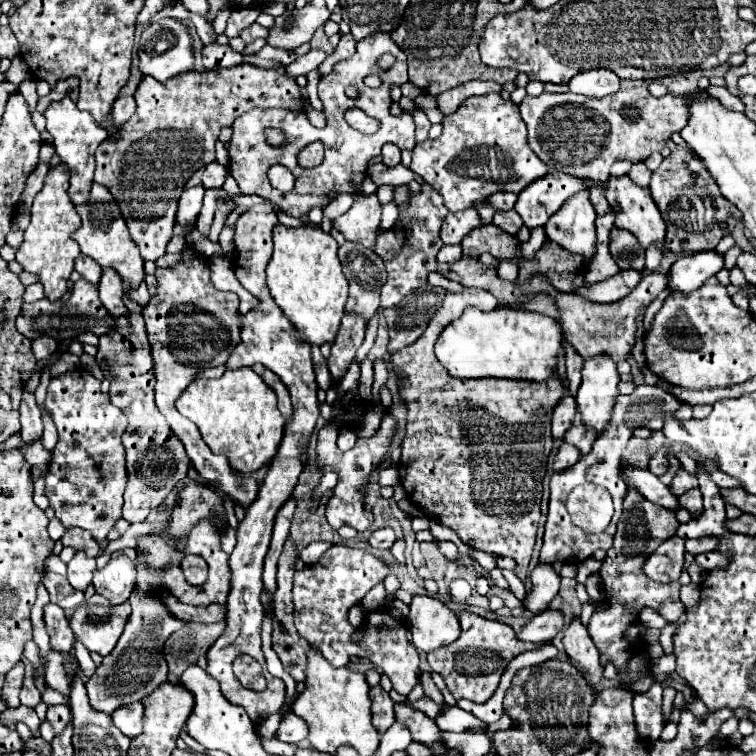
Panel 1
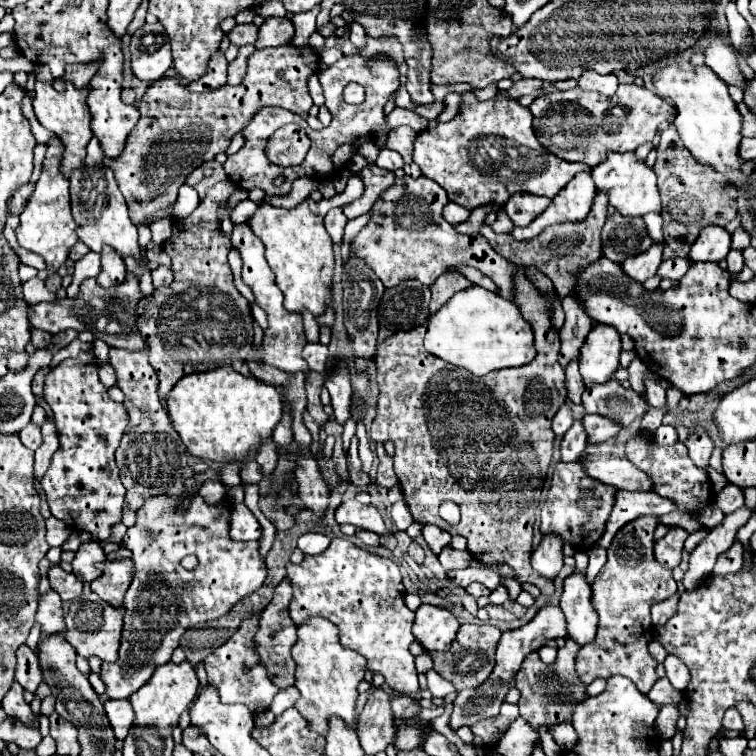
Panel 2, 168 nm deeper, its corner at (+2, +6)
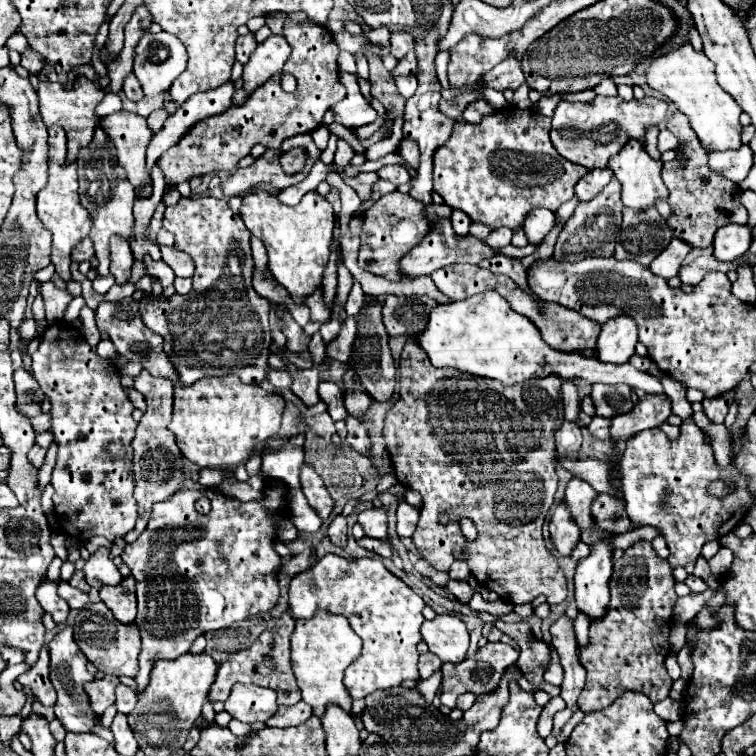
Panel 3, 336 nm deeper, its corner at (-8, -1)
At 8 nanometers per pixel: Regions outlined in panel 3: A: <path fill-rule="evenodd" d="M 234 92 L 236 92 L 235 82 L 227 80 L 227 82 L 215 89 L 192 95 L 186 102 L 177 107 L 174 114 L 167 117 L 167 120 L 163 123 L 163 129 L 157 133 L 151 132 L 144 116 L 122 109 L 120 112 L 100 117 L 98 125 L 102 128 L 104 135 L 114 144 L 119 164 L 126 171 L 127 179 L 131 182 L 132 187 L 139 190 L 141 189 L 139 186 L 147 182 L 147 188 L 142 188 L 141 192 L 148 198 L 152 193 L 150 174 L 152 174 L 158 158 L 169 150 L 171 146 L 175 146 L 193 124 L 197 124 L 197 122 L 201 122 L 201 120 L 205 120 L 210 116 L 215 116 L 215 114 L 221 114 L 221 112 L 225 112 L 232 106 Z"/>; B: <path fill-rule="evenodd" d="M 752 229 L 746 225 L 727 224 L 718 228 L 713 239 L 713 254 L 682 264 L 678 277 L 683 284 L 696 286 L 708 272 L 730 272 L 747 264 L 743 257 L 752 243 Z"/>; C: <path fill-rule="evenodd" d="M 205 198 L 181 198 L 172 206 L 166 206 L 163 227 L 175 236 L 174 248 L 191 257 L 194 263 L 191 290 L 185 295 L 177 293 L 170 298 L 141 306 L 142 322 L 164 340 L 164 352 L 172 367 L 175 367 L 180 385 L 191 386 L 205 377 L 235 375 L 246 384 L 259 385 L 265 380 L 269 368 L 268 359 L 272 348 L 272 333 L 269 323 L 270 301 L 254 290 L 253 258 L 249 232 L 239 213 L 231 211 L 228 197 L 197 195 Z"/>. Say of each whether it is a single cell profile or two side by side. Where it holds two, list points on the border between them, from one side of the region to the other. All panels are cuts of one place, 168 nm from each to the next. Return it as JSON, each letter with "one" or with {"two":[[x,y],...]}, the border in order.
{"A":{"two":[[154,133],[150,137],[145,151],[145,169],[149,175]]},"B":{"two":[[711,255],[720,262],[729,262],[742,257]]},"C":"one"}

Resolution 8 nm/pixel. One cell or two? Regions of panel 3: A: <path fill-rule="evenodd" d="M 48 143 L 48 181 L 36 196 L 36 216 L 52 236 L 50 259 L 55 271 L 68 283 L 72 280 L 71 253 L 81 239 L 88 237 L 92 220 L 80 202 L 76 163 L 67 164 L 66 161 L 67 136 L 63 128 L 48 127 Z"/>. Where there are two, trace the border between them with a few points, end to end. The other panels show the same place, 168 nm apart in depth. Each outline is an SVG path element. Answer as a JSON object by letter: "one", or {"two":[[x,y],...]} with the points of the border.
{"A":"one"}

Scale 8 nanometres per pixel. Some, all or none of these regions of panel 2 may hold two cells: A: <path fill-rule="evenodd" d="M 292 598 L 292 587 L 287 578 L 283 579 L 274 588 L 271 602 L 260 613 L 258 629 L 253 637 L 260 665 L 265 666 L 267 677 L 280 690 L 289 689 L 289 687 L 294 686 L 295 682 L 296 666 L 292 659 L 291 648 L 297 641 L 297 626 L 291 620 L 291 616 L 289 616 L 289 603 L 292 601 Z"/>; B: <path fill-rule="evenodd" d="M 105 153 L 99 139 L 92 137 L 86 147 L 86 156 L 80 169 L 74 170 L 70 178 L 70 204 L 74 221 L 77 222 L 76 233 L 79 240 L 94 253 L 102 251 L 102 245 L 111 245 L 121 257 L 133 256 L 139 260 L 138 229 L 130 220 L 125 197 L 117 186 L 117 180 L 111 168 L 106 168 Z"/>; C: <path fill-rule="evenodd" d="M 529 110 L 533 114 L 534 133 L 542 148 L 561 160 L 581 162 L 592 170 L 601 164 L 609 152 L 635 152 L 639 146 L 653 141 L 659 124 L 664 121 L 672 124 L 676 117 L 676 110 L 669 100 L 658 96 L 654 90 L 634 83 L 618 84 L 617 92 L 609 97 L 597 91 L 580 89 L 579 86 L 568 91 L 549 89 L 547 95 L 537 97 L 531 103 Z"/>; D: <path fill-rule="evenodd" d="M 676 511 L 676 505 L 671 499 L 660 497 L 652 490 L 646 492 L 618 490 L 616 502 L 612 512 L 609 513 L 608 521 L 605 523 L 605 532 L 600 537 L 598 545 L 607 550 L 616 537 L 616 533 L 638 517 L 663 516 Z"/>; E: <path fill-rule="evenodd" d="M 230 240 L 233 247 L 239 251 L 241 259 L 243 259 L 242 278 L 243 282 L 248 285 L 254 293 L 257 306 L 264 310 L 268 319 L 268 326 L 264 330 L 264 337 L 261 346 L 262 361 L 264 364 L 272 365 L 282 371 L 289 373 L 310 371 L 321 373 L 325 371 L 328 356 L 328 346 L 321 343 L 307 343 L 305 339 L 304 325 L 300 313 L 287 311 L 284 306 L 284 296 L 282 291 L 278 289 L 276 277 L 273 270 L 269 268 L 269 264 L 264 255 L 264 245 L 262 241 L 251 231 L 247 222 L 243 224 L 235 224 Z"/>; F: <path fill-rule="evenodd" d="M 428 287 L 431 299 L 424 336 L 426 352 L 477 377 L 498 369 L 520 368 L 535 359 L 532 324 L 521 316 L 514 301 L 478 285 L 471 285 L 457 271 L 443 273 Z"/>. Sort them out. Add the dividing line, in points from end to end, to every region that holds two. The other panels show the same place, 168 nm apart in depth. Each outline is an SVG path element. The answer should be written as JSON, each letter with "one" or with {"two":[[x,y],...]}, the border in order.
{"A":"one","B":"one","C":"one","D":"one","E":{"two":[[307,343],[303,347],[301,355],[310,370]]},"F":{"two":[[470,286],[458,290],[430,314]]}}

